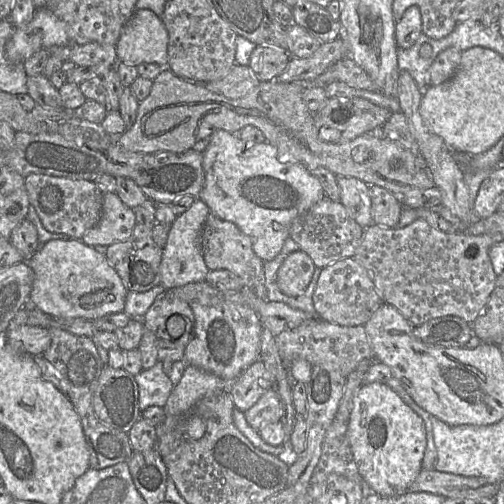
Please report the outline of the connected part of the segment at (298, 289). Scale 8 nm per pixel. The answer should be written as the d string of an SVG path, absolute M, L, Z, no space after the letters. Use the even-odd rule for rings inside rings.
M301 250L292 252L278 269L278 288L287 296L300 296L308 287L314 270L315 265L309 255Z

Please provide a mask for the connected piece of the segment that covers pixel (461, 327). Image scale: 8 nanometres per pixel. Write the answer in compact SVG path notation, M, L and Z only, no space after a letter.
M442 316L413 328L414 336L432 346L464 347L475 336L470 323L456 316Z

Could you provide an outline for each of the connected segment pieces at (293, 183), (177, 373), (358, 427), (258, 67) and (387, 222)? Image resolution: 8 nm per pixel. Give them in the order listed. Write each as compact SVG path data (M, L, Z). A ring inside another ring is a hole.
M218 130L204 150L205 180L197 198L218 218L234 223L250 238L255 254L264 262L275 258L290 237L292 221L325 197L319 179L306 166L293 160L281 161L277 147L265 141L247 144L239 134Z
M158 361L150 369L142 369L134 375L138 385L138 404L140 412L151 406L164 407L172 389L184 373L183 361L173 362L169 377L163 372L163 364Z
M364 384L357 392L348 424L348 439L362 479L377 495L395 497L408 489L422 470L427 446L422 418L387 384Z
M258 45L252 52L249 67L259 82L275 80L288 66L291 55L282 48Z
M369 185L369 193L374 224L395 228L403 209L401 199L376 185Z

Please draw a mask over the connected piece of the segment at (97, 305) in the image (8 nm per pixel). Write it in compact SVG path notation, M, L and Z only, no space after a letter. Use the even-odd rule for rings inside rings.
M82 239L50 240L43 244L29 261L23 262L28 262L34 274L30 301L47 314L63 318L96 320L124 310L128 290L121 278L109 264L106 256L83 243Z

